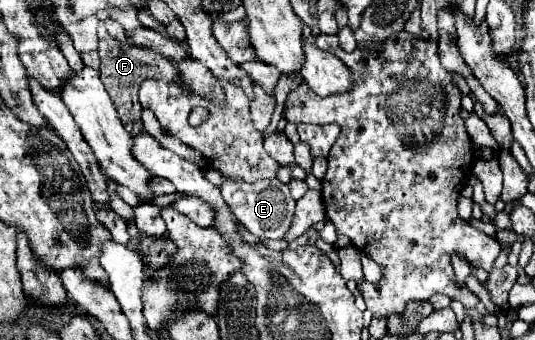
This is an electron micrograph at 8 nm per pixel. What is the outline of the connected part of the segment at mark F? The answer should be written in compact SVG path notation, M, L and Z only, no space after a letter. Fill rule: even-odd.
M103 26L99 28L97 34L99 34L99 56L101 56L101 74L103 74L101 80L105 84L105 90L109 92L125 130L129 134L139 134L139 132L143 132L141 130L143 128L141 118L139 118L141 116L141 104L137 98L139 84L145 78L181 82L179 72L171 66L171 62L167 58L157 56L157 52L149 52L149 48L137 48L135 44L129 44L129 42L117 42L115 38L111 38L107 34L107 30Z

